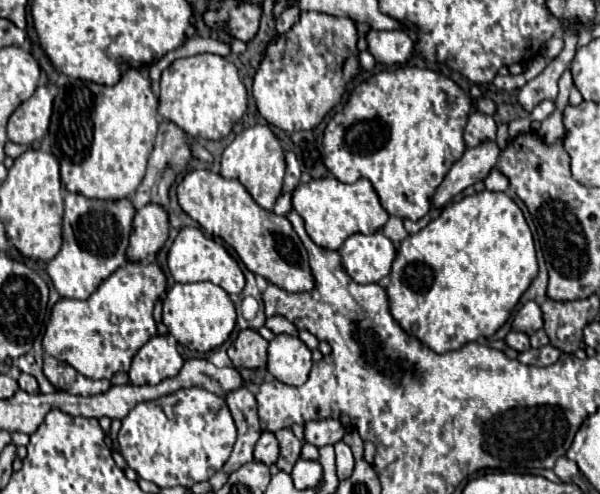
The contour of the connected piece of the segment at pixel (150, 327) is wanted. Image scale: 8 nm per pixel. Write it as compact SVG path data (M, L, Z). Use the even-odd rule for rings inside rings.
M128 260L122 268L110 274L88 300L60 298L54 304L42 340L44 352L74 366L80 374L92 380L128 372L140 346L156 336L152 310L162 290L166 290L166 276L158 264L136 264Z

